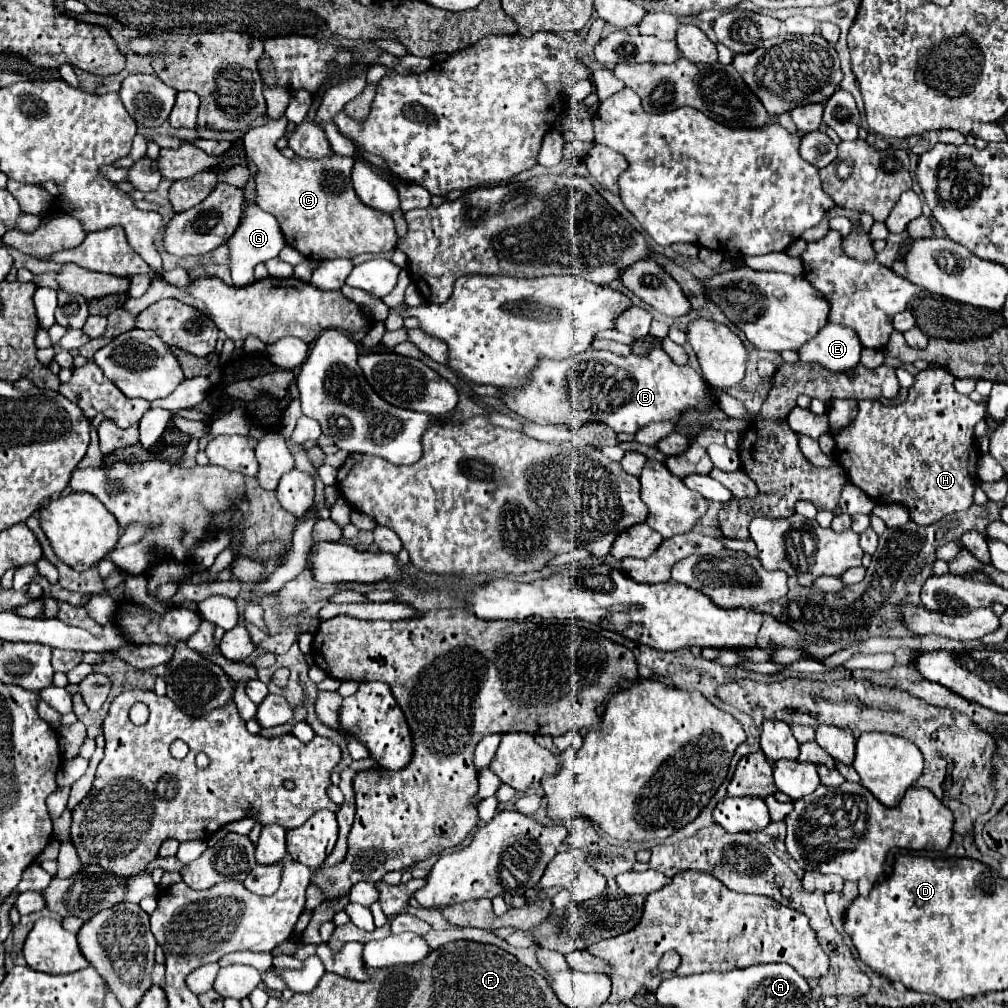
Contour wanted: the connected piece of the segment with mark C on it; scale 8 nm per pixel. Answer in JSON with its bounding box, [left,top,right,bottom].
[244,116,398,260]

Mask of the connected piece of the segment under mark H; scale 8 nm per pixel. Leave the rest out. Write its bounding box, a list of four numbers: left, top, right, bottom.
[834,368,986,526]

